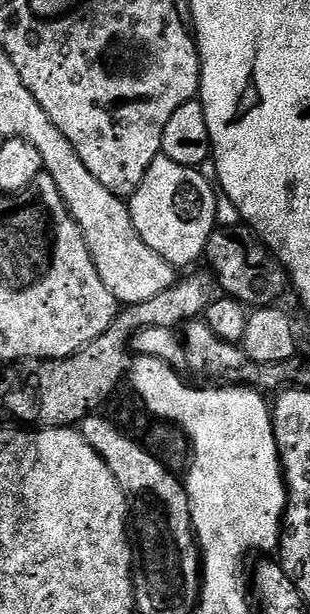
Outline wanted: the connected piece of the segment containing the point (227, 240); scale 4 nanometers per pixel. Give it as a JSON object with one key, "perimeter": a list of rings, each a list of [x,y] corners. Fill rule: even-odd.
{"perimeter":[[[240,224],[237,226],[219,226],[211,233],[207,241],[205,262],[208,262],[210,273],[214,274],[219,282],[219,289],[228,298],[236,298],[248,308],[260,306],[274,306],[286,290],[289,290],[289,279],[286,270],[280,262],[275,261],[275,255],[268,250],[266,244],[251,231],[250,226]]]}

